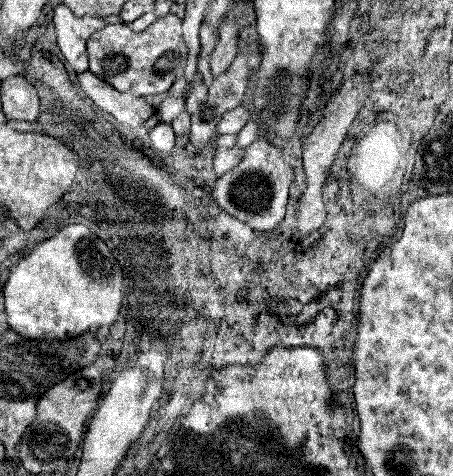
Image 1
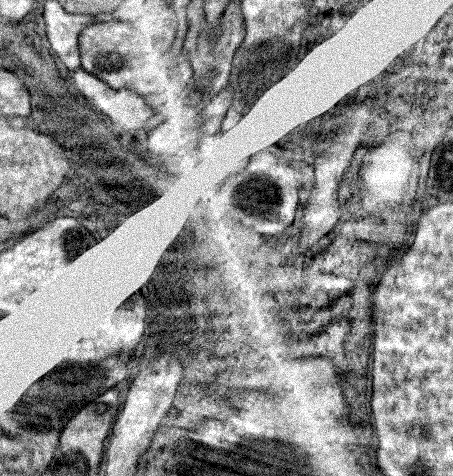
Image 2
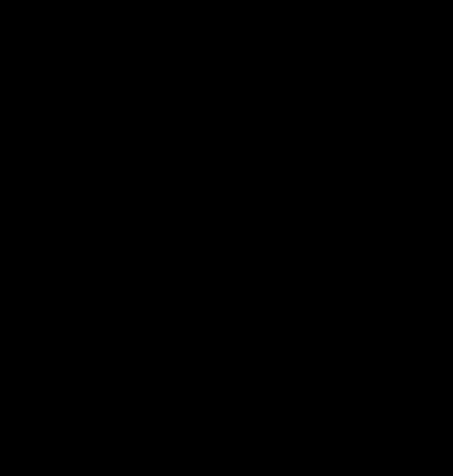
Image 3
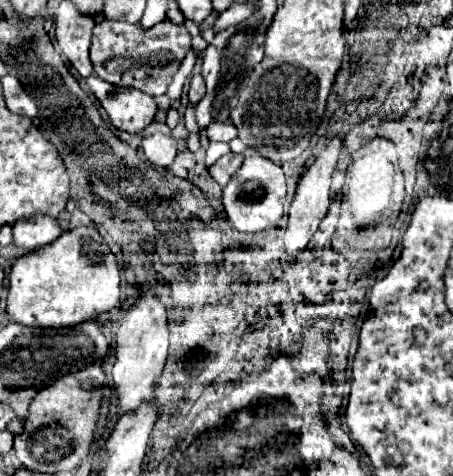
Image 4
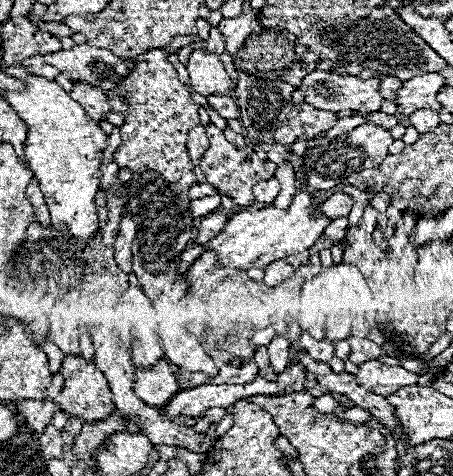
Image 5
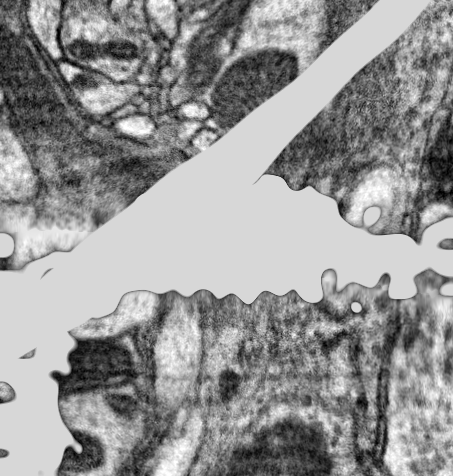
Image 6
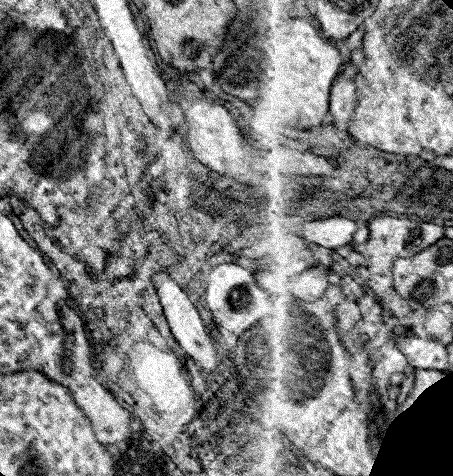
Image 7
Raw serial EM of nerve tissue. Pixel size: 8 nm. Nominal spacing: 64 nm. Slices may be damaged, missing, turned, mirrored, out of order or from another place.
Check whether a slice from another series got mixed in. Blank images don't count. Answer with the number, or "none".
5

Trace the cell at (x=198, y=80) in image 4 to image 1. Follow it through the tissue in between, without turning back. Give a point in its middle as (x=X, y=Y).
(x=198, y=97)

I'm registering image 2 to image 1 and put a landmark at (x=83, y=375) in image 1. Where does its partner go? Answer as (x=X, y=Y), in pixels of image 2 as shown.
(x=101, y=400)

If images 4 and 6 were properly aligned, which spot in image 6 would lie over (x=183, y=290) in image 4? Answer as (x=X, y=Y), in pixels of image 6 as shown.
(x=215, y=307)

